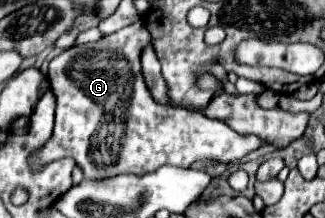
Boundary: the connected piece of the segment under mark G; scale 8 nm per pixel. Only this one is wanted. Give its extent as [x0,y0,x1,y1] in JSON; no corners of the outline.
[30,20,260,180]

